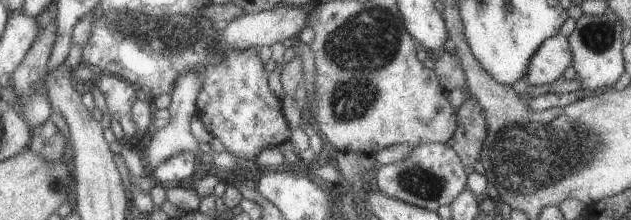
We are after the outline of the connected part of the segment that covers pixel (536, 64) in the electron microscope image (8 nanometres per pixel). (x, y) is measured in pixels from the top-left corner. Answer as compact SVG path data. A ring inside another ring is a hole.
M560 34L544 39L528 61L524 80L529 86L550 84L562 78L564 69L571 64L571 52L566 38Z

